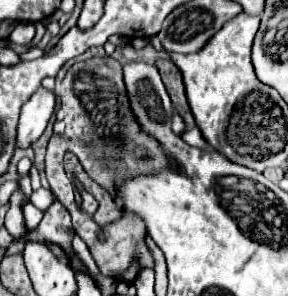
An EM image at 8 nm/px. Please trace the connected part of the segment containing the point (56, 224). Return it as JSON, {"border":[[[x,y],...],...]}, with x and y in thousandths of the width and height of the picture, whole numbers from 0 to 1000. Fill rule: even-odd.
{"border":[[[188,669],[181,696],[153,716],[146,750],[111,784],[97,784],[97,797],[63,804],[56,818],[76,818],[76,824],[90,824],[90,818],[194,824],[229,858],[229,878],[236,878],[236,892],[250,899],[257,919],[292,919],[292,926],[313,932],[299,892],[271,872],[271,858],[250,838],[250,804],[257,804],[257,777],[250,777],[250,757],[243,757],[243,723],[208,689],[208,676]]]}

